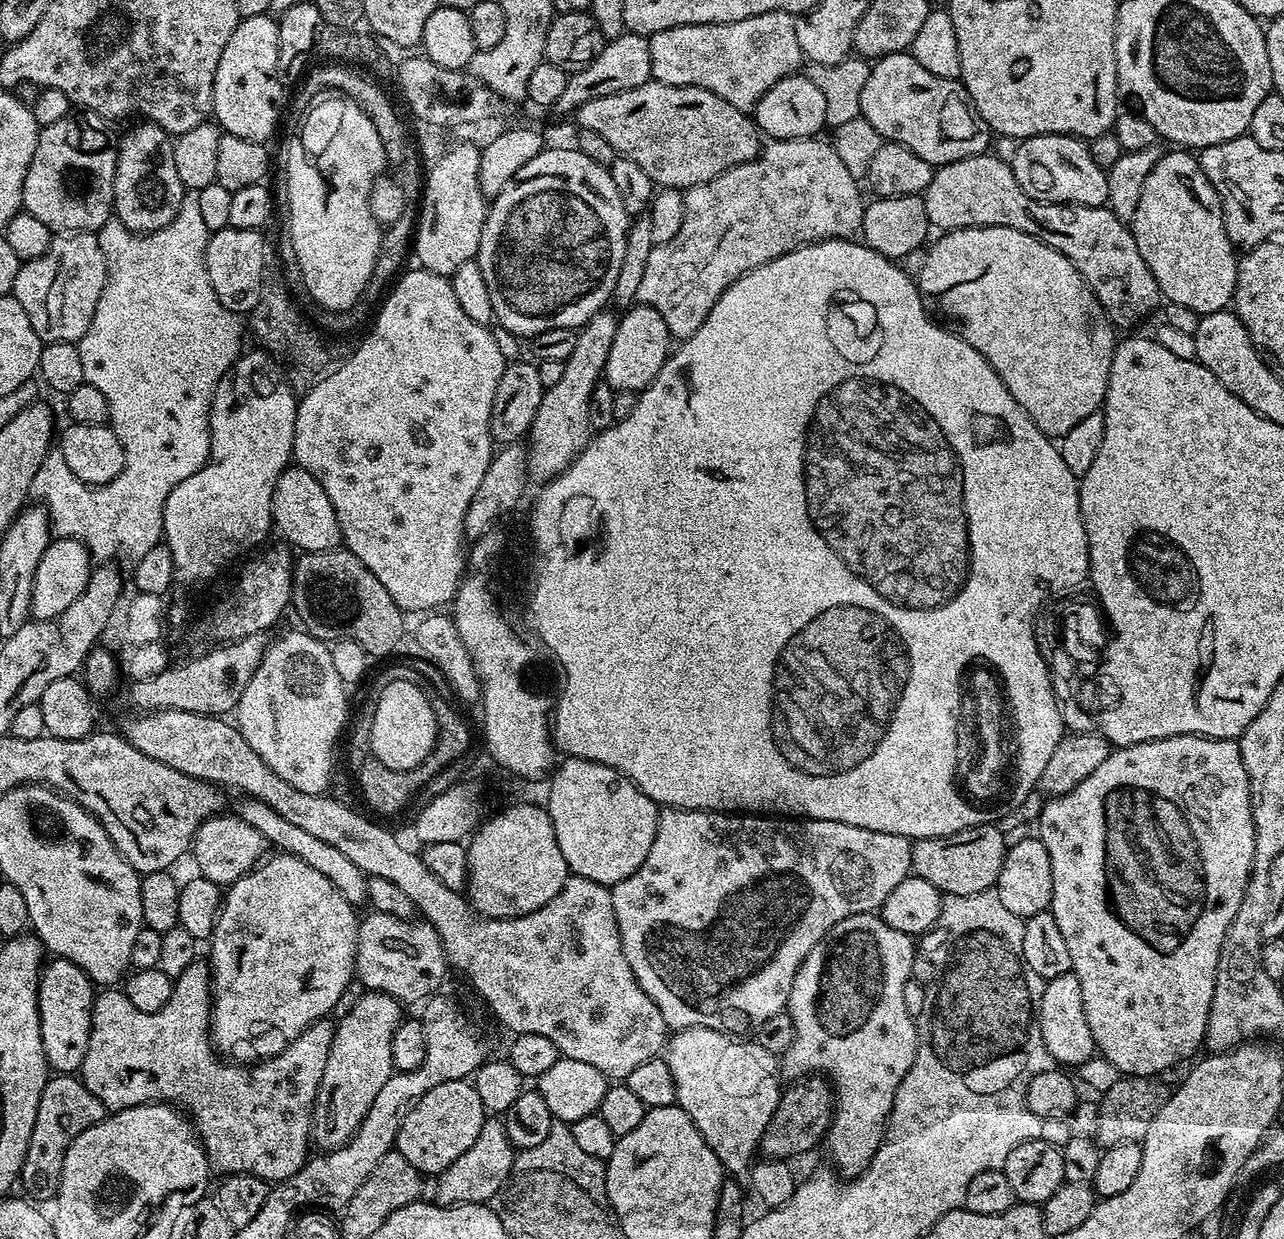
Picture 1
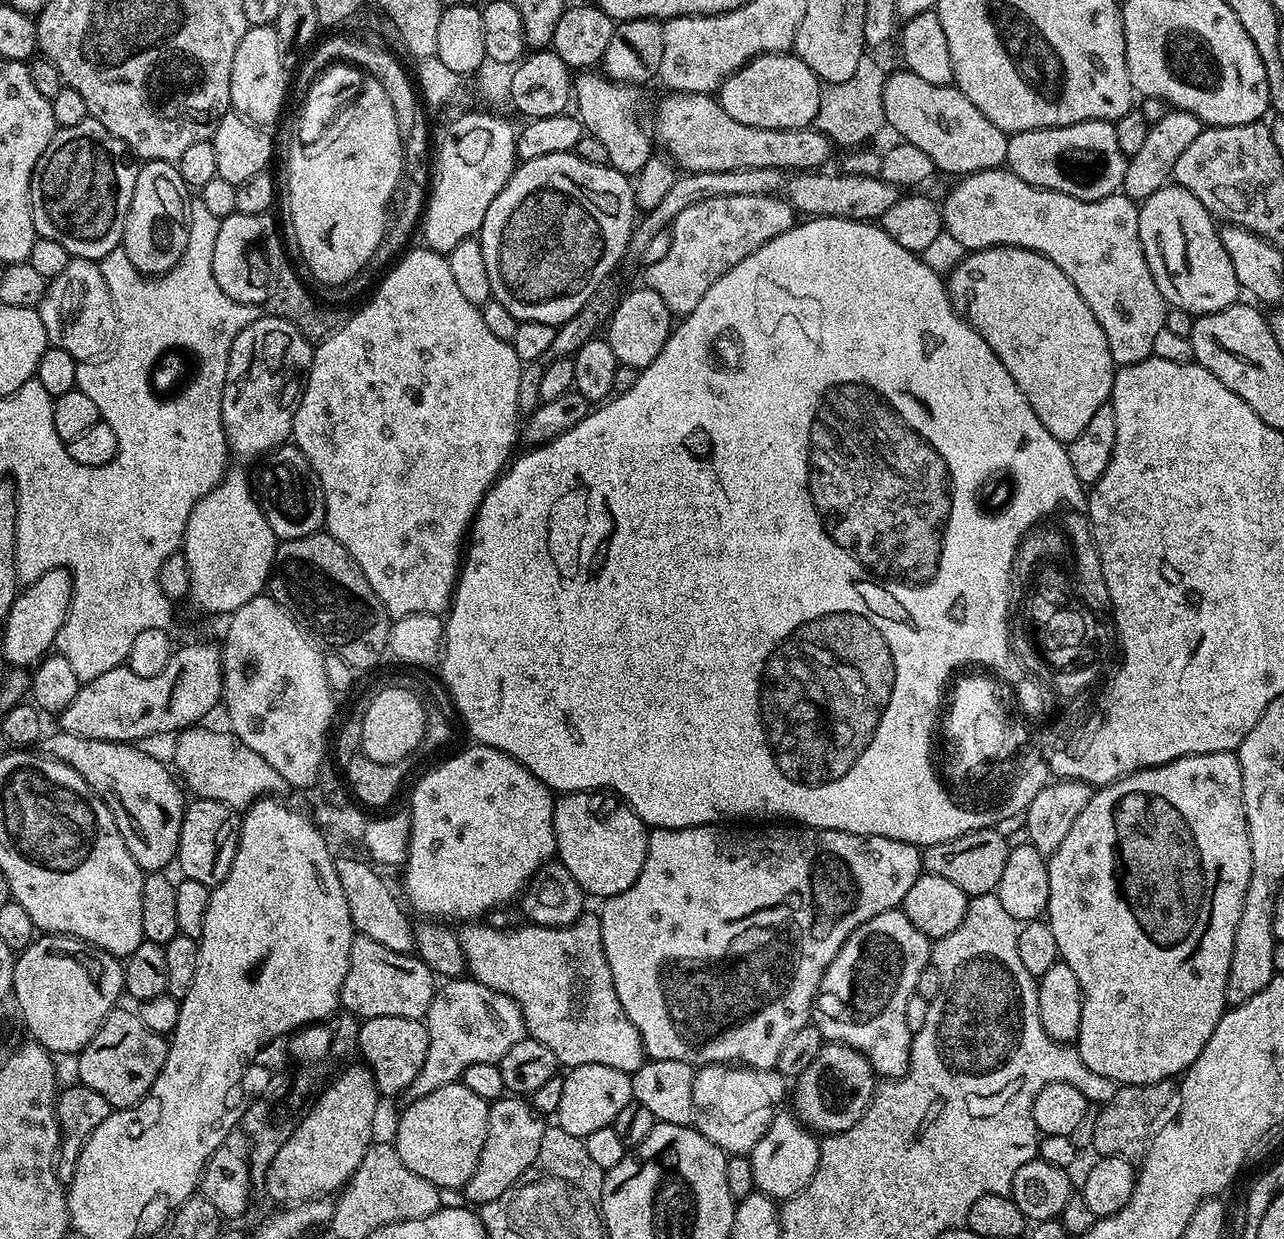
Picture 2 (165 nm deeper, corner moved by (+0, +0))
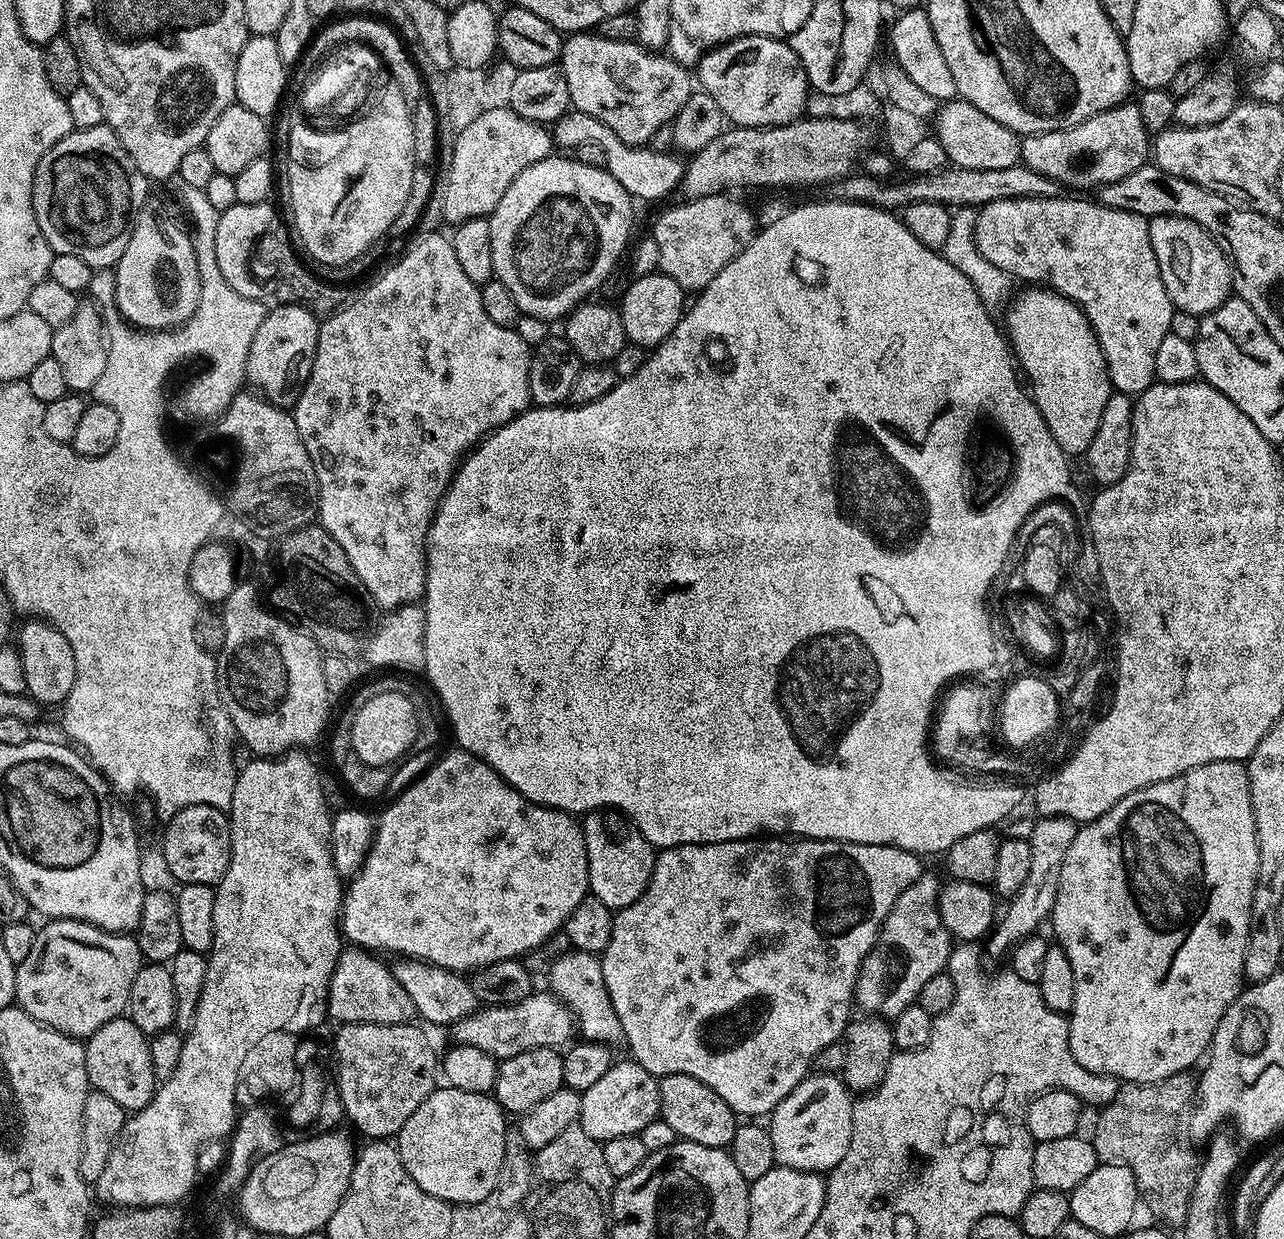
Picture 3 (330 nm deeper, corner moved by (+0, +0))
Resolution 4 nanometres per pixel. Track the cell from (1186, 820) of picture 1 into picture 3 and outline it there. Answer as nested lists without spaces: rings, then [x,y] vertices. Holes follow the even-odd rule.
[[[1219,760],[1186,770],[1169,780],[1126,794],[1106,814],[1077,827],[1074,842],[1066,850],[1058,894],[1050,917],[1055,943],[1070,958],[1074,970],[1074,1006],[1068,1022],[1068,1041],[1074,1058],[1094,1074],[1113,1076],[1130,1084],[1157,1084],[1179,1072],[1188,1072],[1191,1064],[1199,1065],[1209,1051],[1222,1014],[1245,987],[1244,963],[1248,935],[1252,932],[1252,899],[1258,878],[1258,838],[1256,819],[1250,798],[1247,767],[1239,760]]]

